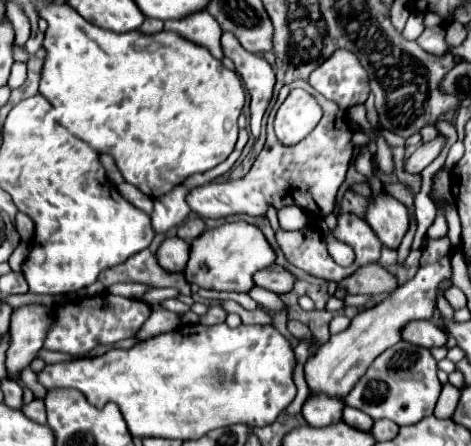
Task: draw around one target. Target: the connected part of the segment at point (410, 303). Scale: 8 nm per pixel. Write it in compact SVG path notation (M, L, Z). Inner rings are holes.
M448 236L442 238L428 238L422 258L420 258L420 268L412 280L408 280L404 286L396 288L390 296L386 296L382 302L378 302L372 308L366 308L358 312L350 326L340 332L330 336L328 342L316 346L306 364L304 364L304 378L308 384L310 394L326 394L334 398L344 398L352 386L358 382L358 378L368 370L372 358L400 342L400 330L412 320L432 320L434 310L436 310L436 300L438 300L438 288L442 282L452 282L452 244Z

